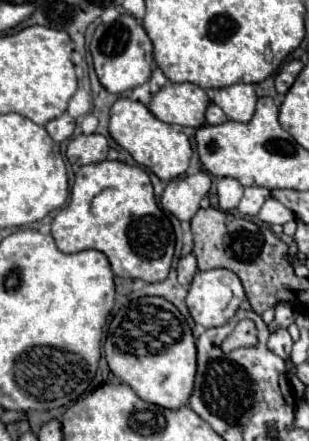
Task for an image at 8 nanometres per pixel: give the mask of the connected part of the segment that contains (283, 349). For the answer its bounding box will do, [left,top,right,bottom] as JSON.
[267,329,293,361]

